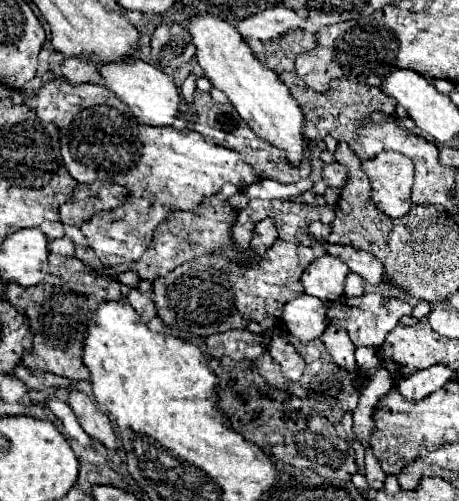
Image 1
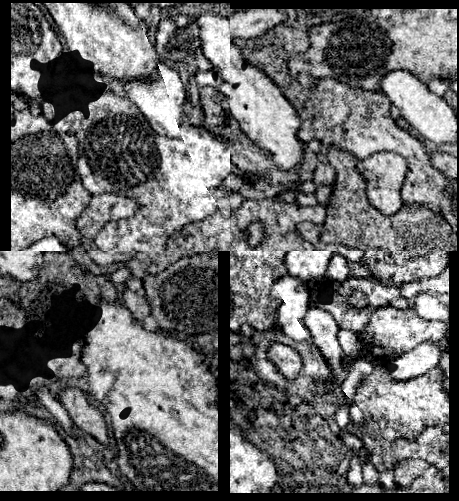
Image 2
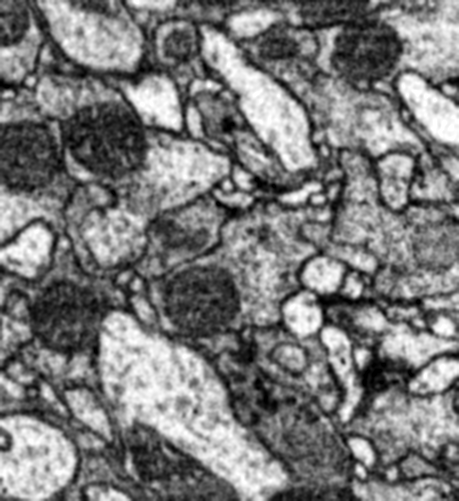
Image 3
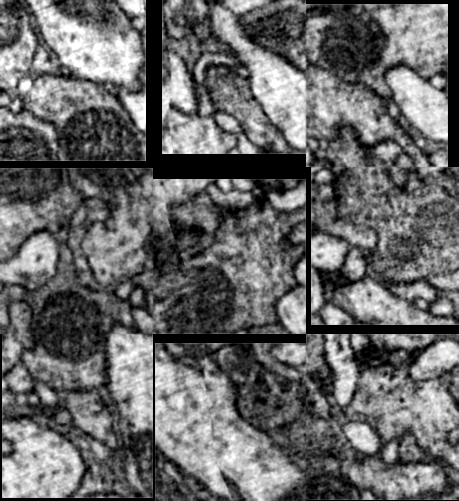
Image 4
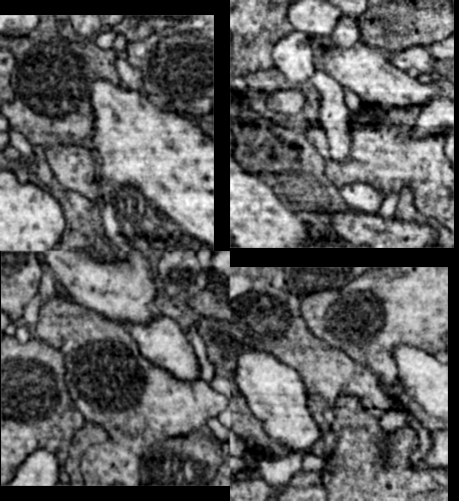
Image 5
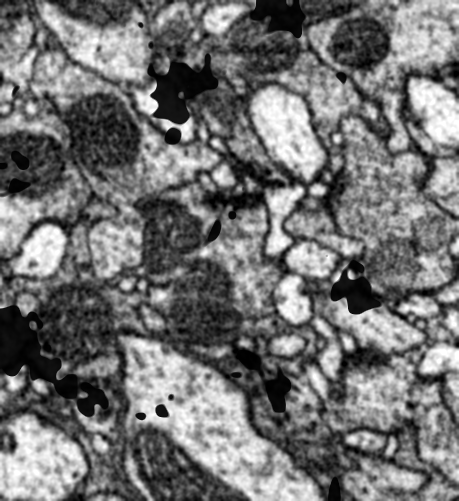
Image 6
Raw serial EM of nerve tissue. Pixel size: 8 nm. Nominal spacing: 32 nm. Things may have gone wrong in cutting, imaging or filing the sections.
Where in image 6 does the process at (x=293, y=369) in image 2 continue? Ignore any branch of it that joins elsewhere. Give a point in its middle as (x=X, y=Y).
(x=286, y=346)

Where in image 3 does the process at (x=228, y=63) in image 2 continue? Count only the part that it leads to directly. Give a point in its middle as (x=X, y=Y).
(x=280, y=120)

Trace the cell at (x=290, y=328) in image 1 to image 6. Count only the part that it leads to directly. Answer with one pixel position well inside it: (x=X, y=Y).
(x=293, y=303)

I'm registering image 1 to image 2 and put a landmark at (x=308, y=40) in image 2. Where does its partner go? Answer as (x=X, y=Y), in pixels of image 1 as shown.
(x=317, y=40)

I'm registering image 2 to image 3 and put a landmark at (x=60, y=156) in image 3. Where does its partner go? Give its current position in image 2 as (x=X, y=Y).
(x=76, y=167)

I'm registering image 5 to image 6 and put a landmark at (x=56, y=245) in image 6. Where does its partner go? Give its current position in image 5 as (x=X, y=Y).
(x=50, y=472)

